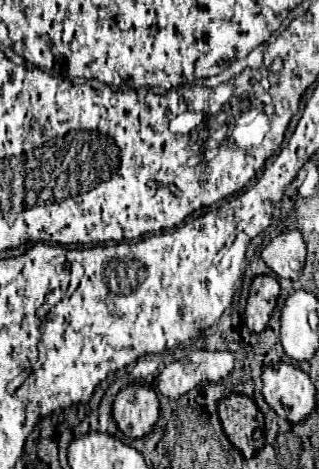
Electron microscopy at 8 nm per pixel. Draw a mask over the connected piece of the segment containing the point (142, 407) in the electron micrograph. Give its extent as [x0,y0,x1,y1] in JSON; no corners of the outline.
[113,384,159,438]

